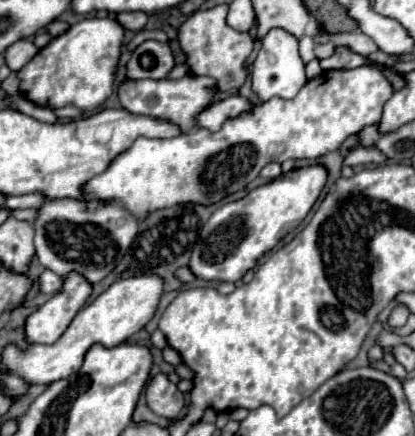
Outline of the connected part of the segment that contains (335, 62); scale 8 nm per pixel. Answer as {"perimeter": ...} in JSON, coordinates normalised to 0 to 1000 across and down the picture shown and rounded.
{"perimeter":[[[812,112],[812,122],[783,140],[773,140],[773,154],[783,163],[798,163],[798,158],[855,158],[855,154],[870,154],[880,149],[880,131],[875,126],[860,126],[860,122],[841,122],[841,112]]]}

